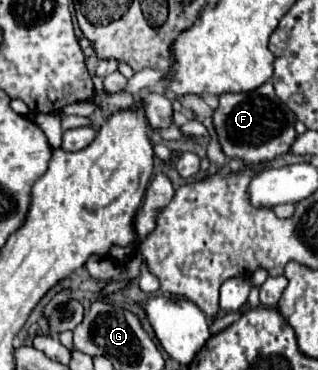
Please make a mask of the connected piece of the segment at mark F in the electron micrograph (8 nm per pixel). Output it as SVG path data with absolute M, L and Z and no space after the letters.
M270 81L250 93L220 95L220 105L212 119L224 155L228 159L242 159L244 163L262 163L284 155L296 139L296 115L276 97Z

